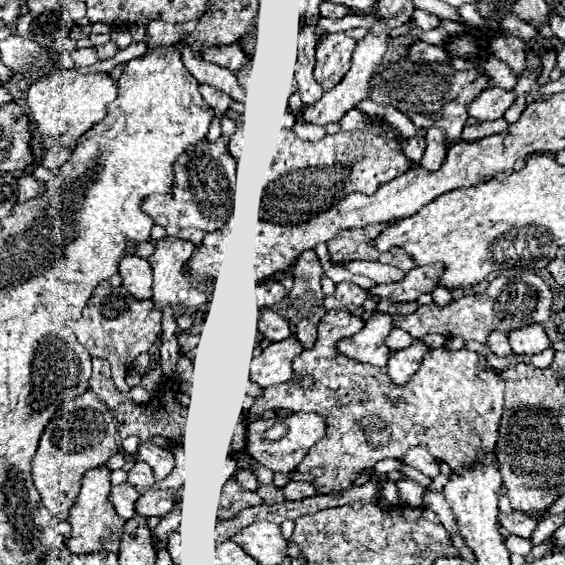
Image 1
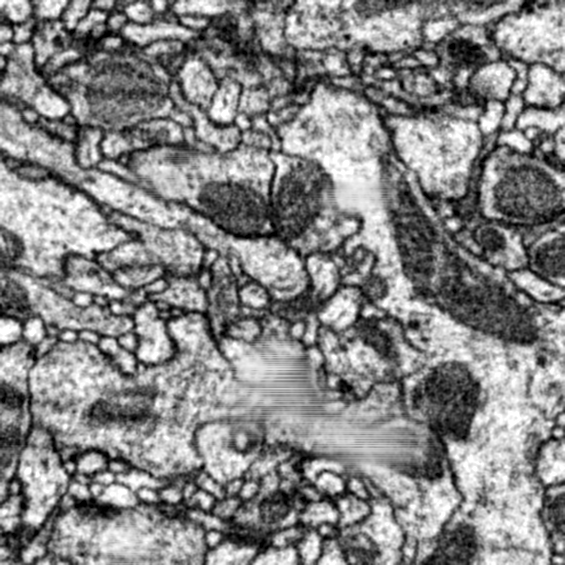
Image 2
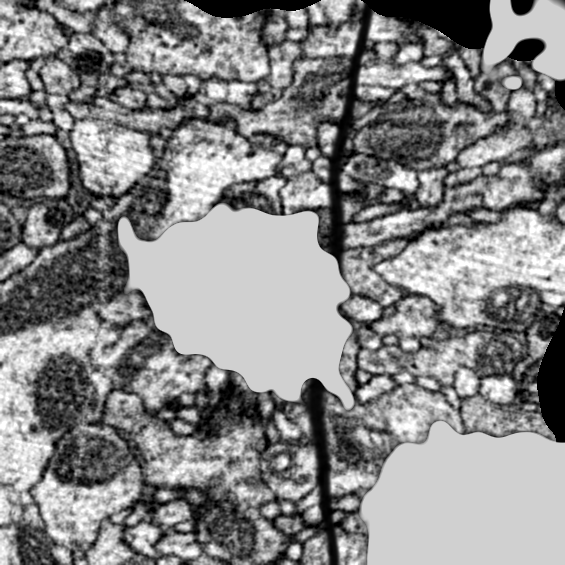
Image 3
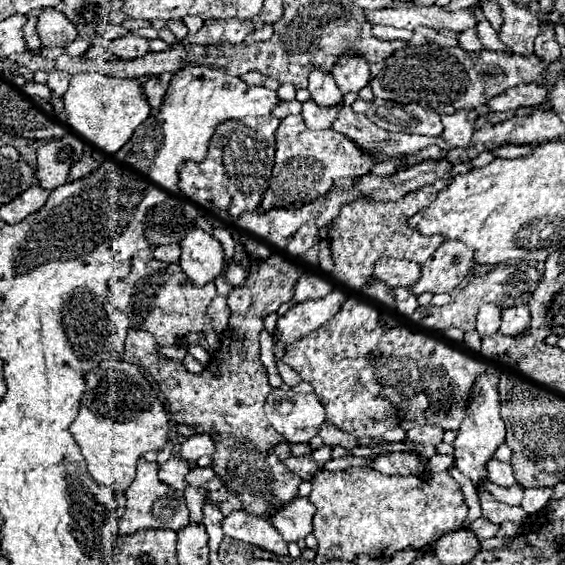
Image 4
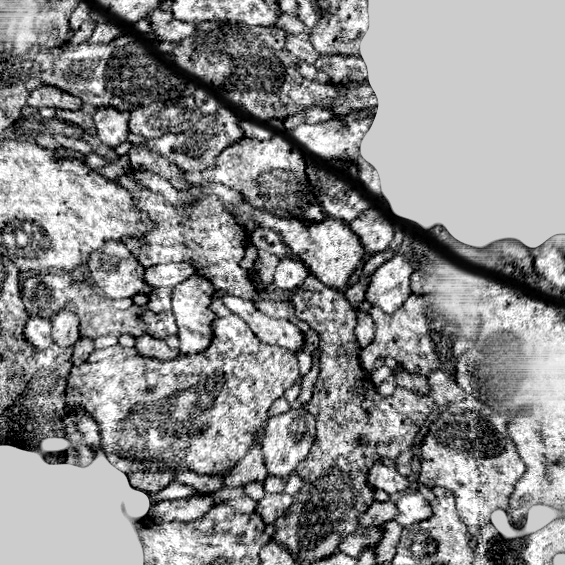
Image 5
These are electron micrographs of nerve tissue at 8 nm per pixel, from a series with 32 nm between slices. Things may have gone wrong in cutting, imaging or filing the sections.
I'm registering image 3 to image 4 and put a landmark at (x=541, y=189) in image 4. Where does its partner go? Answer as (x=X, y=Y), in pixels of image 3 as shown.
(x=510, y=257)

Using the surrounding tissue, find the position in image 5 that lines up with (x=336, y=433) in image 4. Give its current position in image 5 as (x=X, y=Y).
(x=243, y=469)

